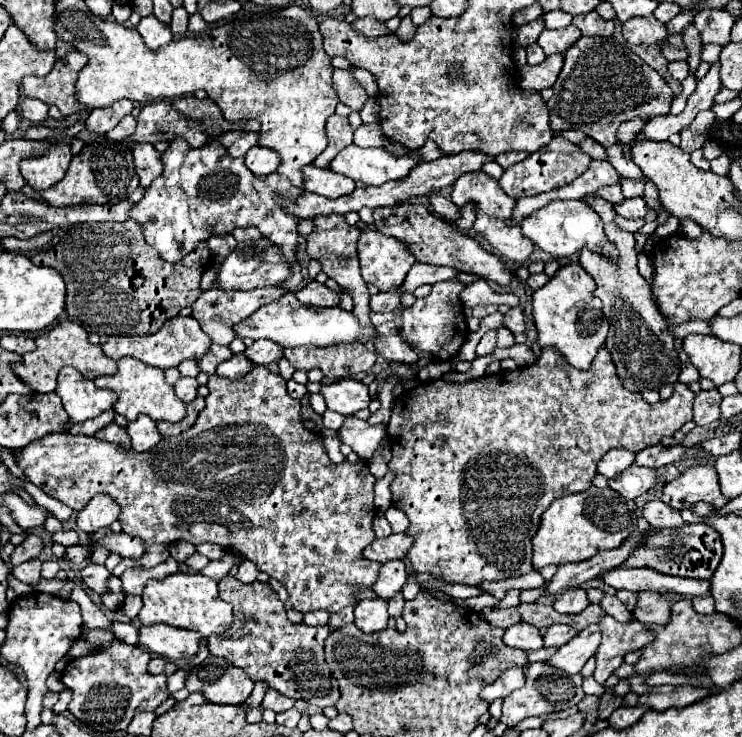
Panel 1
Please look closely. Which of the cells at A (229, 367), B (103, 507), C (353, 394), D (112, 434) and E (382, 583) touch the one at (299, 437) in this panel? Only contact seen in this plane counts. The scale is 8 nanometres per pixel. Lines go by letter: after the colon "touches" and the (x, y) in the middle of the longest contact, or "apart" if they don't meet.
A: touches (236, 379)
B: touches (109, 497)
C: apart
D: touches (111, 443)
E: touches (377, 576)

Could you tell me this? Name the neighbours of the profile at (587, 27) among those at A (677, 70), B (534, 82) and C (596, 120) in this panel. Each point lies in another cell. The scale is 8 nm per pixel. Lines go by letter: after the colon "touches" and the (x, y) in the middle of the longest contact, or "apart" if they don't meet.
A: apart
B: apart
C: touches (597, 36)

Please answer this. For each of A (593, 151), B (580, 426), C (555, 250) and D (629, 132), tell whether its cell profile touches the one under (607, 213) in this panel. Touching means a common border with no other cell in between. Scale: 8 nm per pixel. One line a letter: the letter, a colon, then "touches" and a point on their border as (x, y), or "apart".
A: apart
B: touches (617, 372)
C: touches (604, 236)
D: apart

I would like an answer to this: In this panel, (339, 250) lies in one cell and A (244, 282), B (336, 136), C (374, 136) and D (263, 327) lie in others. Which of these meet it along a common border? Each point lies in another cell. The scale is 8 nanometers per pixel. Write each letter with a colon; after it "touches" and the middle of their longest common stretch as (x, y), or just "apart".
A: apart
B: apart
C: apart
D: touches (358, 321)

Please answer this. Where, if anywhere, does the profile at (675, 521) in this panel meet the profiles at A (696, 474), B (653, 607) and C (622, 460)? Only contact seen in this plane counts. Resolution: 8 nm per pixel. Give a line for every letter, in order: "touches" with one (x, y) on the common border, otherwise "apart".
A: touches (670, 505)
B: apart
C: apart

